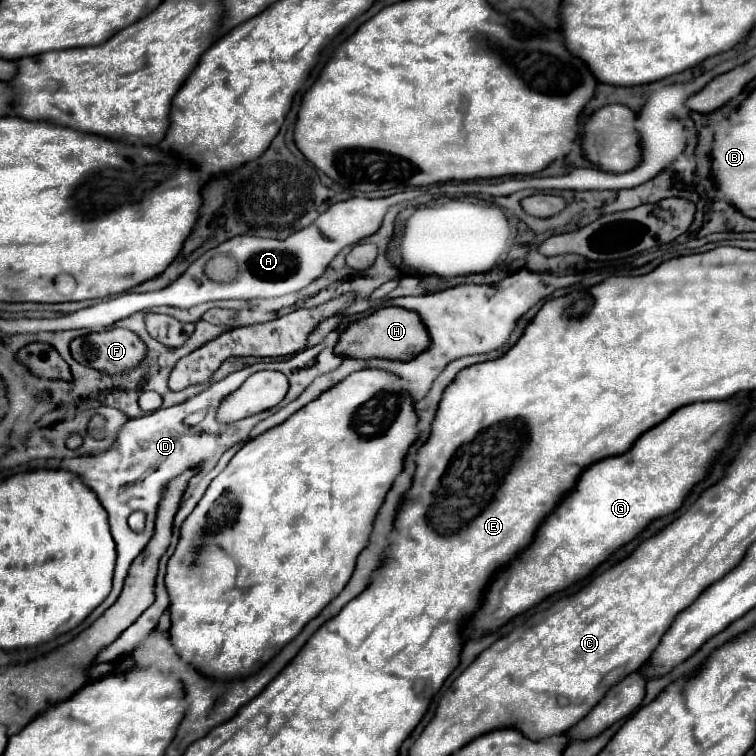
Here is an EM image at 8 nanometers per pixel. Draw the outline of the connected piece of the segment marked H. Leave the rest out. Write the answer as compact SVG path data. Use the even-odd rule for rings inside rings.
M384 307L378 309L374 315L352 323L342 335L336 345L336 355L350 357L350 359L392 359L392 361L410 361L418 353L428 347L430 339L414 311L400 309L400 307Z

